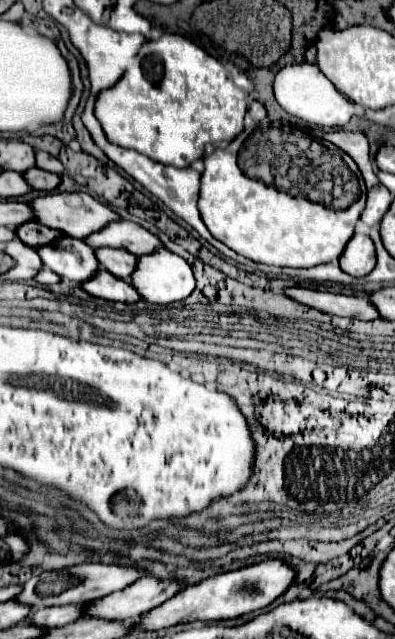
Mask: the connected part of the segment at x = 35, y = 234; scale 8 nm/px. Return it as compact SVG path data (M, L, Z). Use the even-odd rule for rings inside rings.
M29 221L25 225L19 227L17 231L19 239L31 247L43 247L43 245L51 245L55 243L57 239L61 239L65 233L57 231L57 229L49 229L37 221Z

